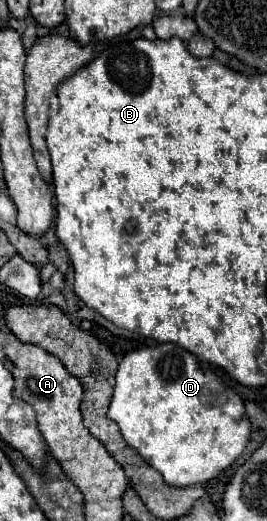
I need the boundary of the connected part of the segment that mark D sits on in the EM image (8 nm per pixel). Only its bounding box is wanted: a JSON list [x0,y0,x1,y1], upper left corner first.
[107,343,251,487]

